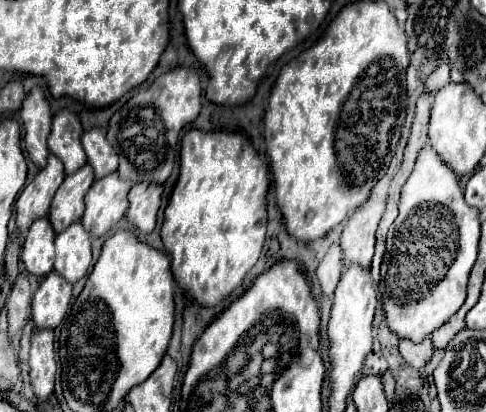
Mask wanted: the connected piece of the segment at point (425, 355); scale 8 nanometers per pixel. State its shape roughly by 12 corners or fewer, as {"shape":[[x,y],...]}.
{"shape":[[429,338],[419,344],[401,340],[399,352],[413,368],[423,368],[433,356]]}

